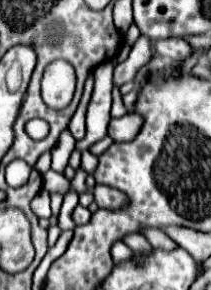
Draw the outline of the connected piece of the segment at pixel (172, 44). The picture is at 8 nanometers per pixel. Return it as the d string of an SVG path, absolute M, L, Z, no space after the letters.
M165 38L155 42L155 52L165 60L177 62L189 58L193 54L193 46L185 38Z

